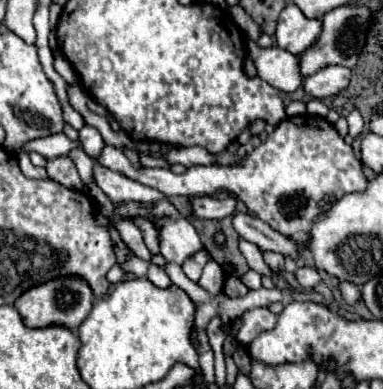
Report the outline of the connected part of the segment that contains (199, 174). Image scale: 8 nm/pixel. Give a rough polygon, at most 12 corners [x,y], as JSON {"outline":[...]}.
{"outline":[[284,118],[236,166],[138,170],[96,160],[168,198],[230,190],[296,240],[316,214],[366,188],[330,122]]}

